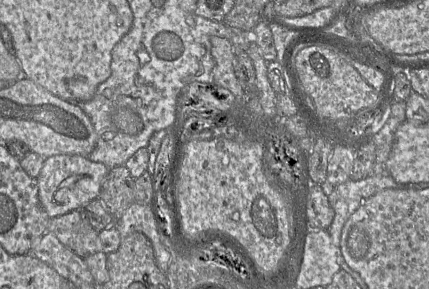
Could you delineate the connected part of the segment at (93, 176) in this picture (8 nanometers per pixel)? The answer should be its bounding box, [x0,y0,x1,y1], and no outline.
[37,155,109,218]

